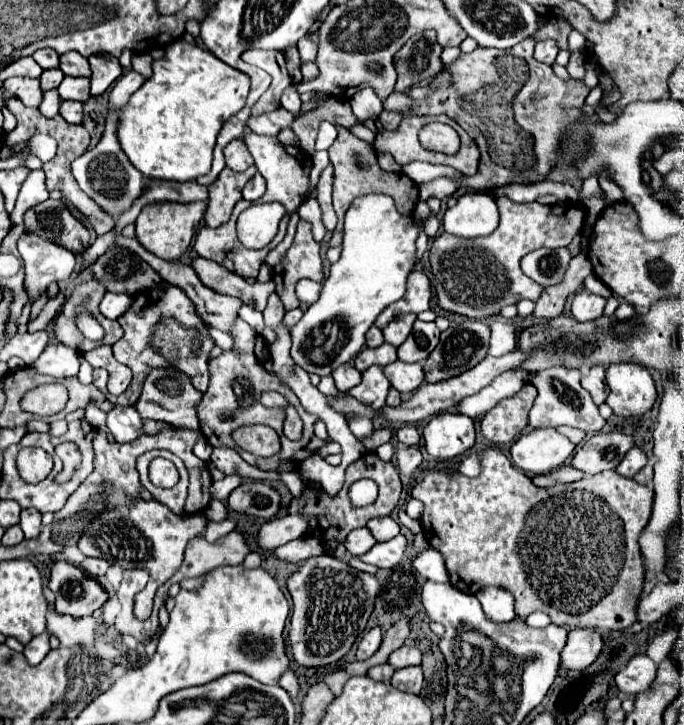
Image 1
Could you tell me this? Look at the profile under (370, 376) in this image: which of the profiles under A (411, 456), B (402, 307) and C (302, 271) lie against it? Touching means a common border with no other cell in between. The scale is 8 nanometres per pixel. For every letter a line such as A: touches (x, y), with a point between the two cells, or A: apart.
A: apart
B: apart
C: apart

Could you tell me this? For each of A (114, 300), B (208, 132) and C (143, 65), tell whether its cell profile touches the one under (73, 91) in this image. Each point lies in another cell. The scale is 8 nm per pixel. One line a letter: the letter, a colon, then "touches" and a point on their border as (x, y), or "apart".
A: apart
B: apart
C: apart

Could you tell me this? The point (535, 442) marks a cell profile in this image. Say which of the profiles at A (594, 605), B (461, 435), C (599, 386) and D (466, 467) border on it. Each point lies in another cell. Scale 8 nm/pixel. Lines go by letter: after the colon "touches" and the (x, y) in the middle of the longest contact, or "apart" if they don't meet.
A: touches (519, 468)
B: apart
C: apart
D: apart

